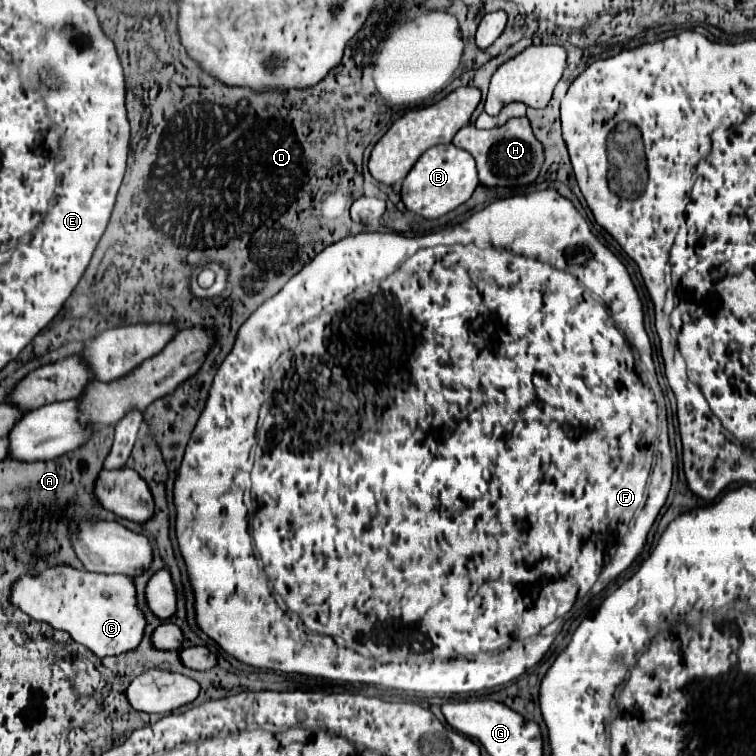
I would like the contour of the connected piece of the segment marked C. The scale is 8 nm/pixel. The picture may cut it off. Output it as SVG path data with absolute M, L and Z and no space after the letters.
M68 565L46 569L40 575L24 575L12 587L10 601L36 621L70 633L70 637L88 647L98 657L122 655L134 651L146 627L146 617L136 603L136 585L124 575L104 575L80 571Z

